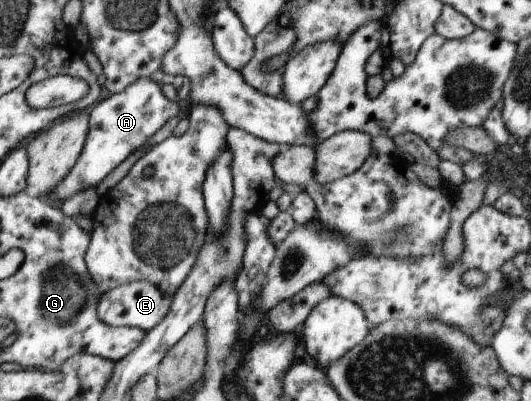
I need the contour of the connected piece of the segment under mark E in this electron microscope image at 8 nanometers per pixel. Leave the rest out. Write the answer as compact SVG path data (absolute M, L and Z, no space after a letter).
M147 280L129 282L103 293L97 304L97 312L101 320L109 323L109 326L139 327L150 331L168 317L174 298L173 294L165 294L165 290L161 290L161 286L157 286L156 283Z

